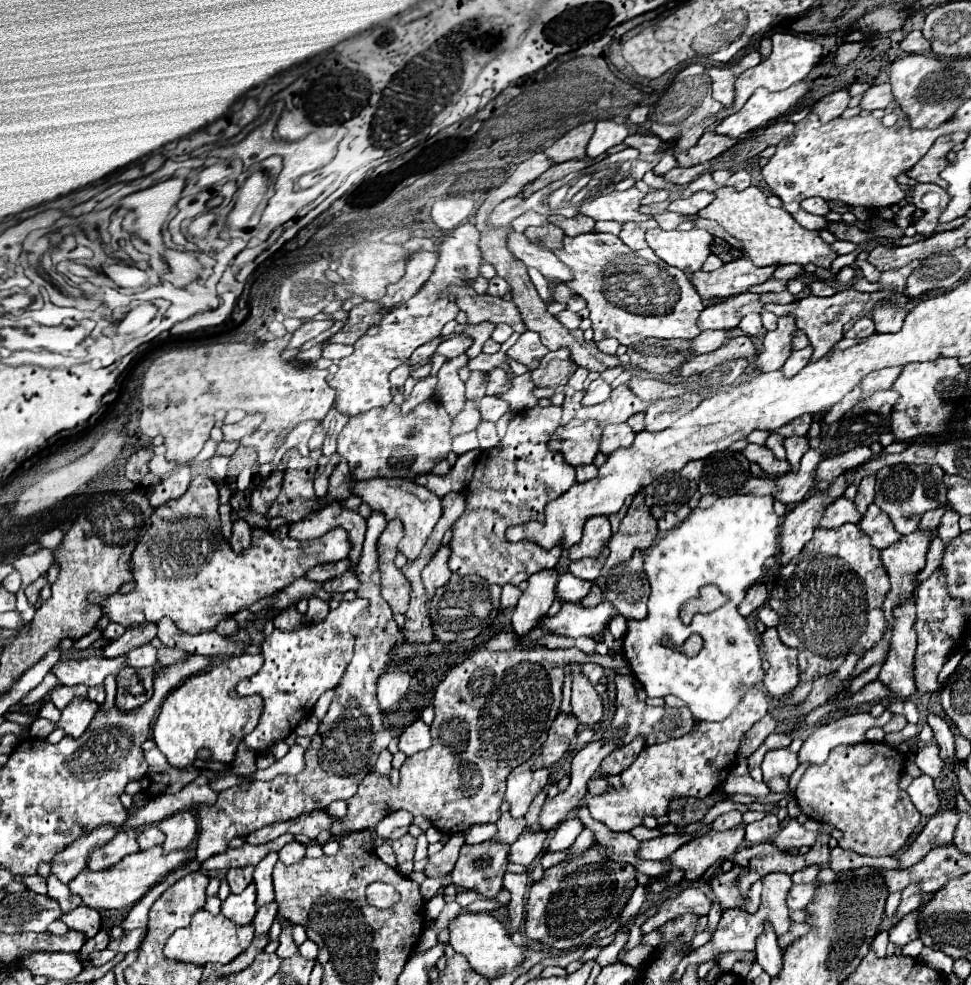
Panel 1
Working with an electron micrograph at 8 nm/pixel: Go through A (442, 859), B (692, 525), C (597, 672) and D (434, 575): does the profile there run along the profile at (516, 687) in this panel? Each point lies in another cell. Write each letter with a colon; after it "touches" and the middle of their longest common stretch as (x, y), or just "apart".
A: touches (455, 833)
B: touches (625, 658)
C: touches (597, 663)
D: apart

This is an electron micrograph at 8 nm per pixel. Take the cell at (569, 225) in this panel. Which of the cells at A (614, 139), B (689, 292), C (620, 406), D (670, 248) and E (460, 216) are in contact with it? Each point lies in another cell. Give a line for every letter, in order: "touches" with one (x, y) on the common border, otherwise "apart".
A: apart
B: touches (580, 233)
C: apart
D: apart
E: apart

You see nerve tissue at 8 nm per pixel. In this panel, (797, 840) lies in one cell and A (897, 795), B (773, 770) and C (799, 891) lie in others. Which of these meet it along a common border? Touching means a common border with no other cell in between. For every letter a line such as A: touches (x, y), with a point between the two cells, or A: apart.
A: touches (829, 824)
B: apart
C: apart

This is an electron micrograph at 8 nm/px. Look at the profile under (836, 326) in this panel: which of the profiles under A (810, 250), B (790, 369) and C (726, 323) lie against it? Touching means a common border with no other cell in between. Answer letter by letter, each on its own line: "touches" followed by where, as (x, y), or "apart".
A: apart
B: touches (811, 353)
C: touches (776, 303)

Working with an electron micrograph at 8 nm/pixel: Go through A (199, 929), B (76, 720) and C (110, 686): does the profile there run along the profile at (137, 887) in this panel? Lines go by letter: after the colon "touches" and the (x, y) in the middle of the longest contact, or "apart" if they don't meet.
A: apart
B: apart
C: apart

